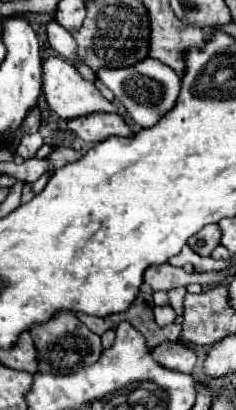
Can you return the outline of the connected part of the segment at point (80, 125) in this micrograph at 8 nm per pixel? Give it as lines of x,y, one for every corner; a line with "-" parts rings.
92,113
90,117
78,117
76,121
68,121
68,127
86,143
100,143
112,135
118,137
134,135
134,131
116,113

